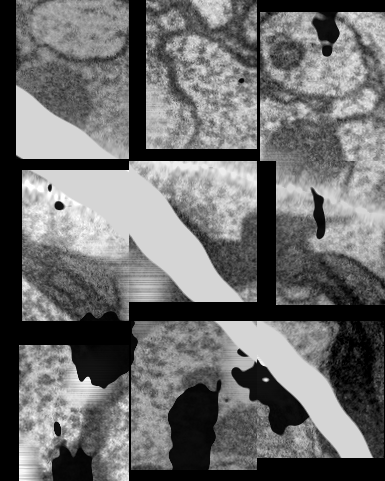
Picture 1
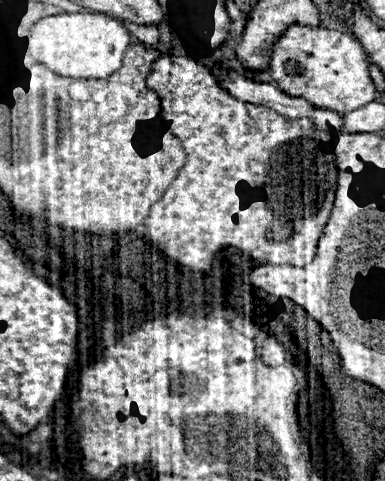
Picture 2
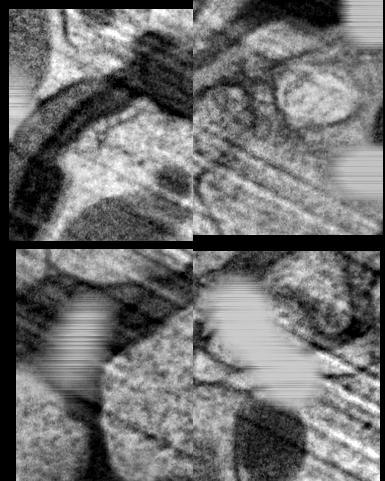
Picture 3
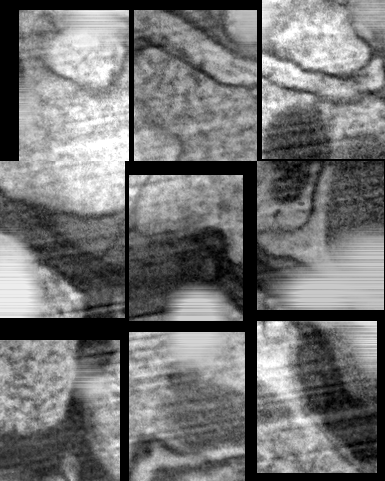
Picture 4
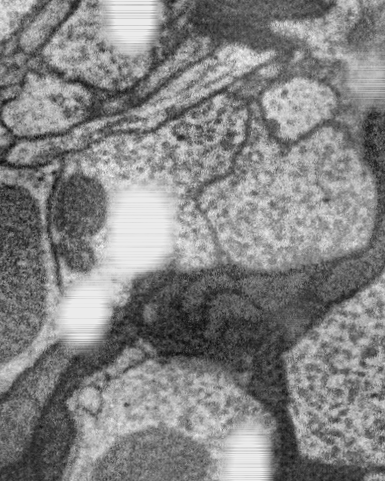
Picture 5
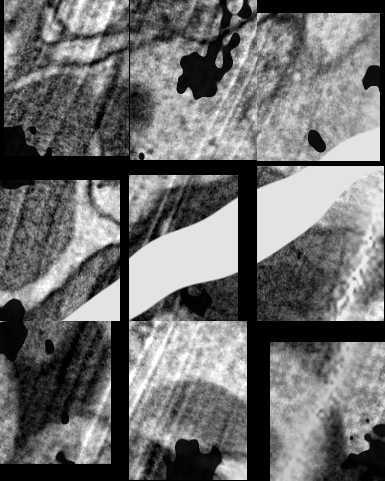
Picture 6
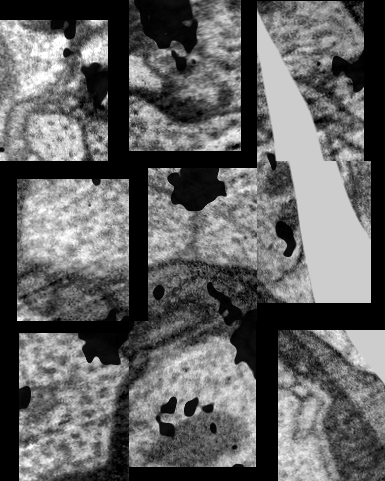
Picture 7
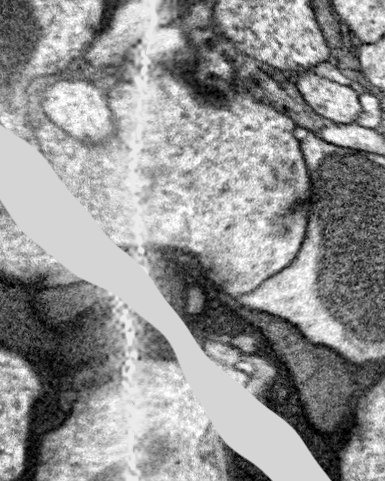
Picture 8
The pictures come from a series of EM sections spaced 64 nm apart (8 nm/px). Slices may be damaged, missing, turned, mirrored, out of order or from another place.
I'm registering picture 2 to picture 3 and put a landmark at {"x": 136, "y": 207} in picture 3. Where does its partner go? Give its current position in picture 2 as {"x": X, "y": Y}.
{"x": 213, "y": 417}

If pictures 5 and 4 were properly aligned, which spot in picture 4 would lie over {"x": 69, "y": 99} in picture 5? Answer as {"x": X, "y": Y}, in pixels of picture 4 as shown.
{"x": 303, "y": 38}

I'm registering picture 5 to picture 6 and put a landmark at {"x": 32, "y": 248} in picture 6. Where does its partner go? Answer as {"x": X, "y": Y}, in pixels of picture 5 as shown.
{"x": 3, "y": 334}

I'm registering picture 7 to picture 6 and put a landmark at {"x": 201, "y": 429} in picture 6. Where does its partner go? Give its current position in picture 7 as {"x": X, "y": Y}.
{"x": 212, "y": 457}

